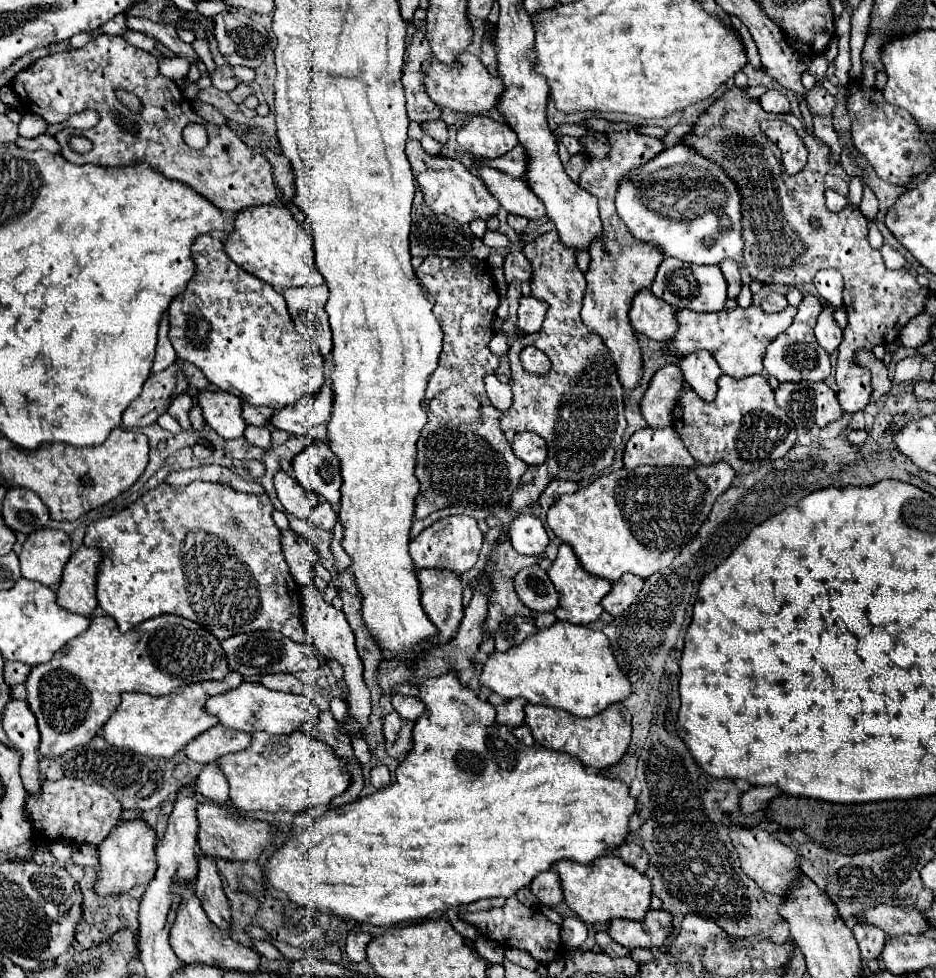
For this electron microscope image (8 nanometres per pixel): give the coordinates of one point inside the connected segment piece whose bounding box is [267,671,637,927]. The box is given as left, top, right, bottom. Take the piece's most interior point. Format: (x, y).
(474, 814)

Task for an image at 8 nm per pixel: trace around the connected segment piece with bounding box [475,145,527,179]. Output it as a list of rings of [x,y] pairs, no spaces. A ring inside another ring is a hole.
[[[517,145],[515,149],[511,149],[511,153],[505,153],[503,157],[497,157],[495,161],[483,161],[483,159],[475,159],[475,165],[487,165],[493,169],[499,169],[501,173],[507,173],[511,177],[523,177],[525,167],[527,167],[527,155],[523,151],[521,145]]]

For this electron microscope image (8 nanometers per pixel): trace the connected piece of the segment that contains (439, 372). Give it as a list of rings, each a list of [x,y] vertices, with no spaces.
[[[425,257],[425,261],[417,269],[417,277],[423,287],[435,297],[433,313],[443,327],[443,351],[441,363],[435,373],[429,377],[427,385],[427,425],[417,441],[417,469],[415,475],[421,483],[421,491],[415,499],[414,520],[431,515],[433,511],[445,507],[465,507],[465,509],[479,509],[479,511],[499,511],[509,503],[511,493],[519,485],[521,475],[527,469],[527,463],[513,455],[509,441],[505,439],[499,417],[501,413],[489,403],[483,377],[495,373],[499,367],[499,357],[491,353],[489,341],[495,335],[495,311],[499,307],[499,289],[493,281],[489,267],[479,259],[441,259],[441,257]]]

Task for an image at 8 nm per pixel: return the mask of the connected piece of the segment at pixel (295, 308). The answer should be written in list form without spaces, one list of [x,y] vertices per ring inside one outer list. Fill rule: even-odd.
[[[327,285],[291,287],[283,291],[283,297],[287,301],[287,309],[297,331],[305,339],[315,341],[321,353],[329,357],[333,349],[333,341],[331,341],[331,329],[325,313],[325,303],[329,297]]]

